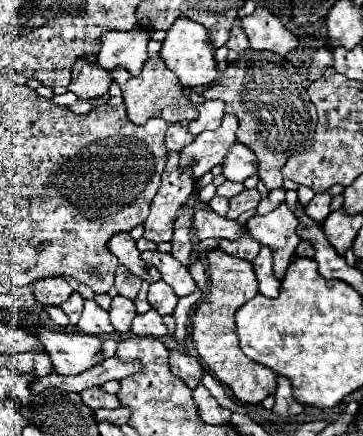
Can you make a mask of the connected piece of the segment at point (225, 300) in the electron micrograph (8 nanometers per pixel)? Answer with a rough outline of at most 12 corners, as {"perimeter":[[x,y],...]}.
{"perimeter":[[206,255],[210,289],[192,339],[236,399],[260,403],[276,373],[248,359],[234,313],[258,293],[254,263]]}

